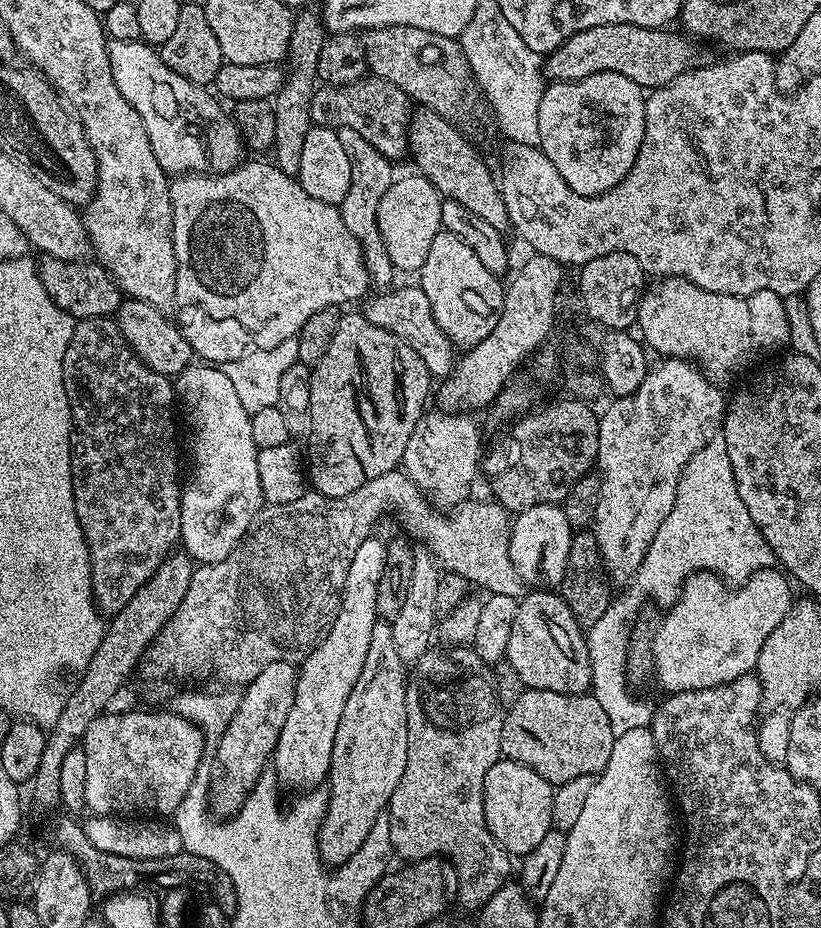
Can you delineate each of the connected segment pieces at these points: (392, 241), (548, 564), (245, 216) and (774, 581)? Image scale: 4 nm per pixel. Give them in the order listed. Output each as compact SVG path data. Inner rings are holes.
M419 174L393 179L390 190L382 194L382 202L378 202L378 218L376 225L384 240L384 249L390 258L393 269L397 273L419 273L426 262L426 254L430 250L430 242L442 230L442 206L439 190Z
M560 504L530 506L515 513L511 521L510 562L522 578L525 586L532 590L559 589L566 574L566 557L570 554L570 542L574 529L566 522L566 514Z
M249 159L247 162L241 163L238 168L231 168L228 172L219 174L180 174L169 183L170 202L172 203L172 241L174 242L174 258L176 259L176 285L174 286L174 294L176 295L176 303L174 305L174 319L180 326L180 333L186 338L186 342L190 342L193 353L201 361L207 362L213 366L223 366L226 362L242 358L251 352L258 350L270 350L274 346L278 346L278 342L286 342L286 338L296 336L302 330L302 325L306 323L306 318L310 318L310 314L318 314L318 310L326 310L327 308L335 308L337 306L348 306L351 300L356 300L370 285L370 277L368 275L368 267L364 265L364 249L360 247L359 242L354 238L354 234L350 234L350 230L346 230L346 222L342 222L342 214L339 207L335 204L327 204L326 202L318 202L318 198L310 198L310 194L306 194L306 190L302 190L302 186L295 175L288 175L282 169L276 167L275 163L268 162L263 164L260 160Z
M775 567L760 569L739 586L729 586L711 570L693 572L652 636L652 672L661 693L706 690L749 675L762 642L792 609L791 587L789 577Z

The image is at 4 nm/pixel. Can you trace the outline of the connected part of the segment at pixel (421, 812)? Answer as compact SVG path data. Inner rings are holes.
M448 646L443 650L445 652L429 650L426 654L422 654L422 658L416 660L408 676L408 689L406 690L406 730L408 731L406 770L402 770L402 782L398 782L398 790L394 790L394 794L390 798L386 809L386 819L390 826L390 842L392 843L393 853L397 857L400 855L401 861L411 862L425 860L431 856L445 856L455 866L460 879L459 903L461 905L464 903L466 907L472 908L472 910L478 910L503 884L509 883L511 876L508 875L511 872L513 875L514 872L513 857L509 856L505 848L496 841L494 834L490 834L490 830L486 826L486 814L484 813L484 779L490 770L490 766L494 766L494 762L498 762L502 758L500 747L502 746L502 722L504 721L505 709L496 697L495 683L489 677L487 680L482 673L476 672L476 667L481 667L482 661L476 655L475 647Z

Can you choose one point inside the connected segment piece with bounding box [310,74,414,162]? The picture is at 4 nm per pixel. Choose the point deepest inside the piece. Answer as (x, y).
(379, 111)

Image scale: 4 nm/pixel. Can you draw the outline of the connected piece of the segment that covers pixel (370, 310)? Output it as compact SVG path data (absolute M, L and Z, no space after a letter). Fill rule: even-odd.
M420 287L396 288L393 292L384 292L362 308L362 314L370 322L374 322L374 326L390 330L390 334L402 338L402 342L406 342L406 346L413 348L418 358L422 358L426 370L432 377L443 378L452 371L454 345L450 342L450 338L446 338L446 334L442 334L438 322L434 322L434 314L430 310L430 298L426 298Z

